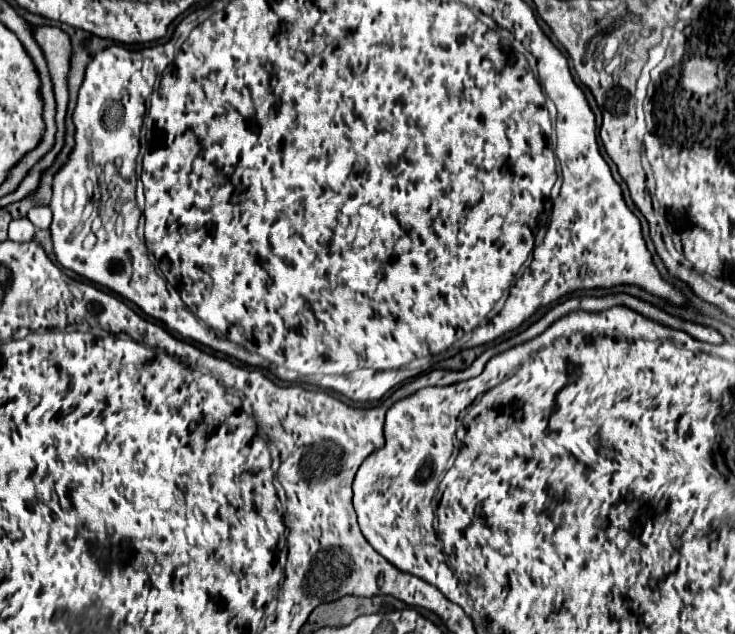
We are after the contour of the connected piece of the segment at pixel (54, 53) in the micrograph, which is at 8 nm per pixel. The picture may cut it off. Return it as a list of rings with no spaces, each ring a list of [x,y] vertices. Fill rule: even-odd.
[[[53,26],[35,28],[35,40],[43,48],[43,54],[49,64],[49,72],[53,78],[57,108],[67,108],[69,104],[69,62],[71,62],[71,40],[69,36]]]

